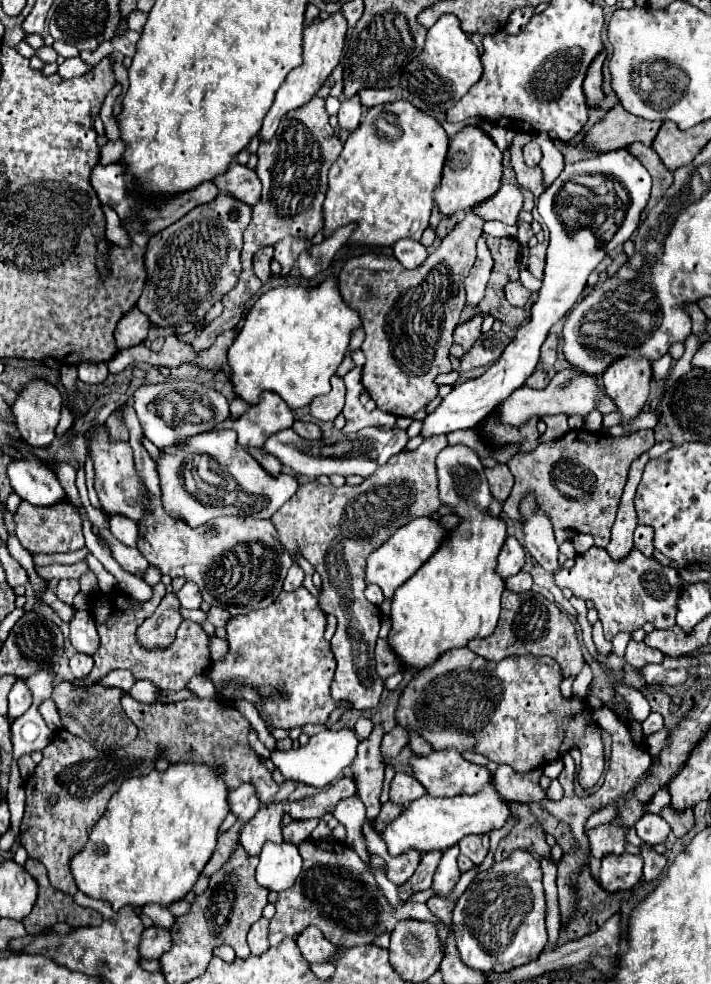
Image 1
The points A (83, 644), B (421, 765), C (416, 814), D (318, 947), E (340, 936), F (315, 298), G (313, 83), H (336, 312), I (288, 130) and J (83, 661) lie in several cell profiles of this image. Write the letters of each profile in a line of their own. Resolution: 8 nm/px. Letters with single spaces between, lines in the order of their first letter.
A
B
C
D
E
F H
G
I
J

